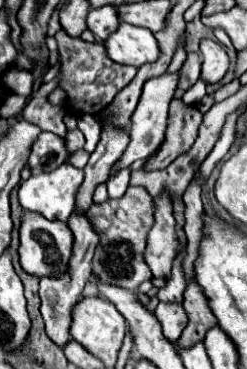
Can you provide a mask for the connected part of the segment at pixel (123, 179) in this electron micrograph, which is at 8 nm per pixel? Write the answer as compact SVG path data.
M114 170L108 178L108 194L110 198L122 198L126 188L128 188L128 178L130 178L130 170Z

